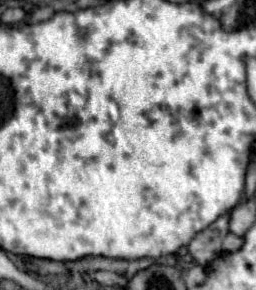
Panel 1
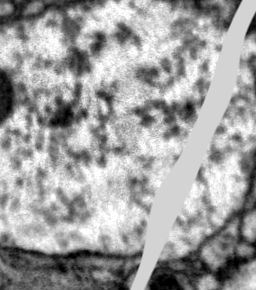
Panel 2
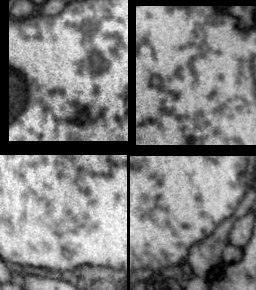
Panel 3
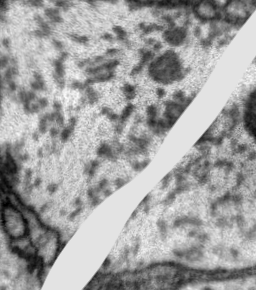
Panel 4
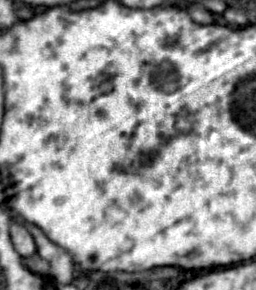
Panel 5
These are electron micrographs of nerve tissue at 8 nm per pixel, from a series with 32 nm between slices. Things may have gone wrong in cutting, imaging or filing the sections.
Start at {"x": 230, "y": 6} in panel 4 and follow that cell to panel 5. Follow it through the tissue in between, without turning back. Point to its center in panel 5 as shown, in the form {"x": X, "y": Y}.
{"x": 235, "y": 17}

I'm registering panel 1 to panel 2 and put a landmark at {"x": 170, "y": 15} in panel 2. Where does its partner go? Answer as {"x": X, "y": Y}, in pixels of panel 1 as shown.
{"x": 177, "y": 19}

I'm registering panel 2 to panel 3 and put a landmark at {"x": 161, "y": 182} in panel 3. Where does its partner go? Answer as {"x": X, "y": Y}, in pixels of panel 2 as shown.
{"x": 148, "y": 166}

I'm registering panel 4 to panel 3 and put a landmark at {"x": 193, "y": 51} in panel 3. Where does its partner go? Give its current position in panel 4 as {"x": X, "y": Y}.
{"x": 59, "y": 38}

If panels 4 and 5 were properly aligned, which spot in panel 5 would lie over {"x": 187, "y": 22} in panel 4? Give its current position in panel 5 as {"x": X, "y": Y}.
{"x": 181, "y": 28}

